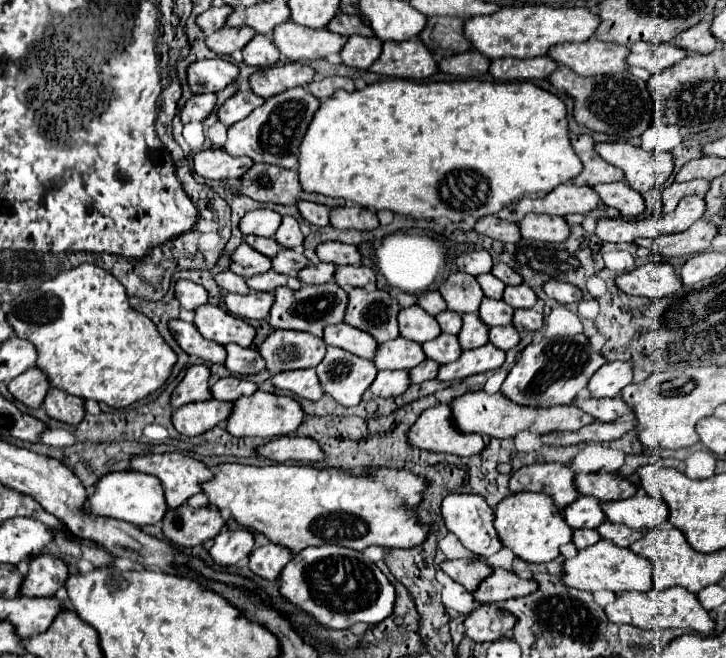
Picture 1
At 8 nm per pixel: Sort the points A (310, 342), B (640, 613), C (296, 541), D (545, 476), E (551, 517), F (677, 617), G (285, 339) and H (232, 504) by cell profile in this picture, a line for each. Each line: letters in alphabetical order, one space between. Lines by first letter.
A G
B F
C H
D
E

